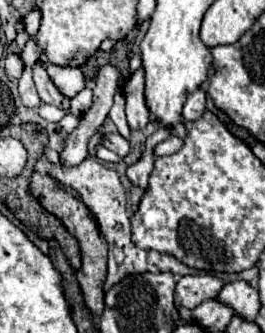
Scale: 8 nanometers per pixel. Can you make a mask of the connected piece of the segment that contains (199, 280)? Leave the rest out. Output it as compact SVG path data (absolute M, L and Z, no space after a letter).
M210 273L186 275L176 283L176 303L186 309L194 309L202 301L214 299L222 287L224 287L224 281L218 279L216 275L210 275Z

